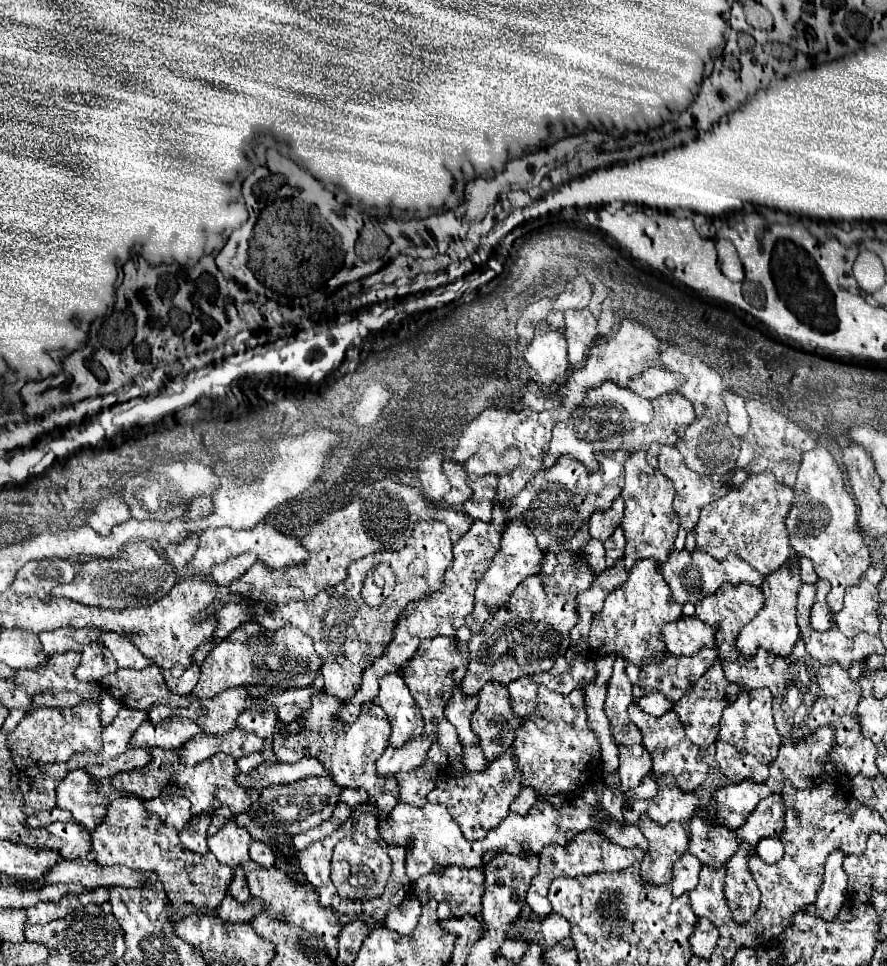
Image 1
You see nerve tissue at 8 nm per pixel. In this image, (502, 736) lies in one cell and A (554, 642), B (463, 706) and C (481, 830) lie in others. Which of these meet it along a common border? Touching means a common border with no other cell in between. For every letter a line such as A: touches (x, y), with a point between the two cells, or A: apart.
A: touches (491, 682)
B: touches (471, 724)
C: touches (501, 754)

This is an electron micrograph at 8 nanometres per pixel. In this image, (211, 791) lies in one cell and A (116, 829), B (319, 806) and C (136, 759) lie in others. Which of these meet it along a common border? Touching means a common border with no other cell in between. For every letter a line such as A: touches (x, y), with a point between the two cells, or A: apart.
A: touches (138, 796)
B: touches (250, 807)
C: touches (135, 768)

